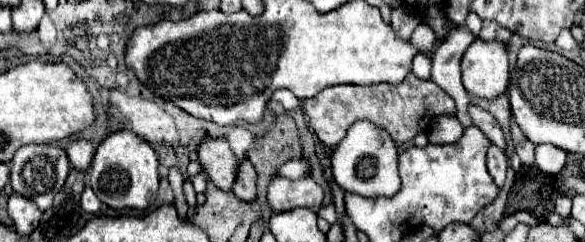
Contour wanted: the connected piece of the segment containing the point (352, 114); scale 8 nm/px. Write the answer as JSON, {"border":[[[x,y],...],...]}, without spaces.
{"border":[[[409,73],[401,85],[333,85],[329,89],[323,89],[317,97],[305,99],[303,111],[307,115],[309,127],[325,145],[339,145],[353,121],[359,119],[369,119],[375,125],[387,129],[393,141],[401,145],[413,139],[417,133],[427,131],[429,123],[433,121],[433,115],[453,115],[455,105],[453,99],[447,93],[443,93],[439,85],[435,85],[433,81],[419,81],[413,73]]]}

